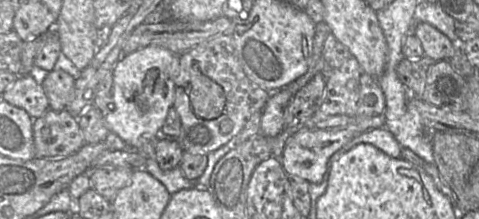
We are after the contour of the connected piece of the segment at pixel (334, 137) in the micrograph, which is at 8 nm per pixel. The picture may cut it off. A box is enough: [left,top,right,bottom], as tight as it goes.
[281,128,361,184]

